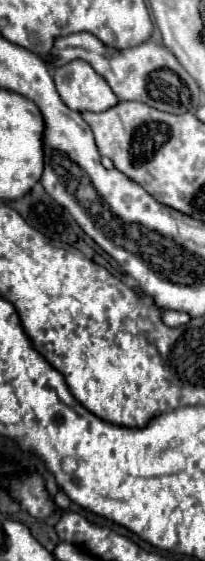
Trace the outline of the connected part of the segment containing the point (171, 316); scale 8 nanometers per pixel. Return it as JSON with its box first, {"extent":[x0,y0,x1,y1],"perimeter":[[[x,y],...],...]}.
{"extent":[161,311,189,327],"perimeter":[[[163,311],[163,313],[161,313],[161,321],[163,321],[167,327],[179,327],[179,325],[189,323],[189,315],[177,313],[177,311]]]}

